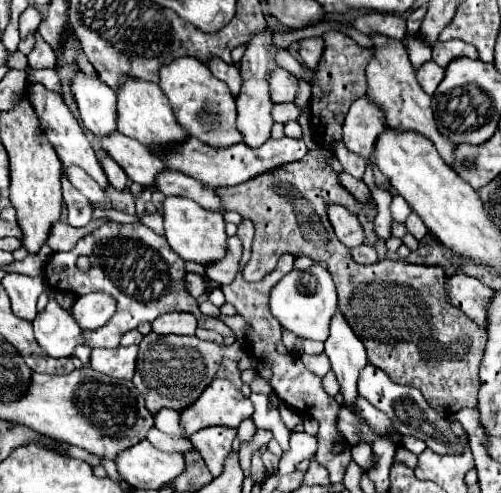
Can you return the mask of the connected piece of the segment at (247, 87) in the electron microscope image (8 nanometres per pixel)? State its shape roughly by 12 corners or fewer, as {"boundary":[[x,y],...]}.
{"boundary":[[273,34],[251,38],[241,60],[237,130],[249,148],[273,128],[267,76],[277,66]]}

